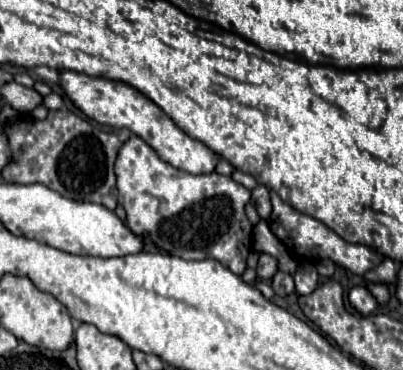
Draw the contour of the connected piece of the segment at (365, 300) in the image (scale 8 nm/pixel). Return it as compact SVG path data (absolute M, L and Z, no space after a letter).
M353 287L349 291L349 303L355 311L359 311L361 315L369 315L377 309L377 301L375 297L365 289L365 287Z

